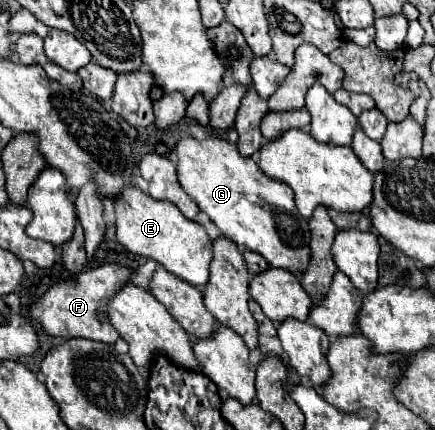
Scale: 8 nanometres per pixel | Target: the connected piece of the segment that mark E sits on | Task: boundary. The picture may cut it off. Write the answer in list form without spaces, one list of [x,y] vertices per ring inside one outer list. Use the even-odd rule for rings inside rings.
[[[134,185],[122,189],[114,199],[116,207],[116,239],[132,253],[150,257],[164,265],[176,277],[182,277],[194,287],[204,287],[208,281],[208,263],[212,259],[212,241],[204,227],[186,219],[180,209],[168,201],[156,201]]]

